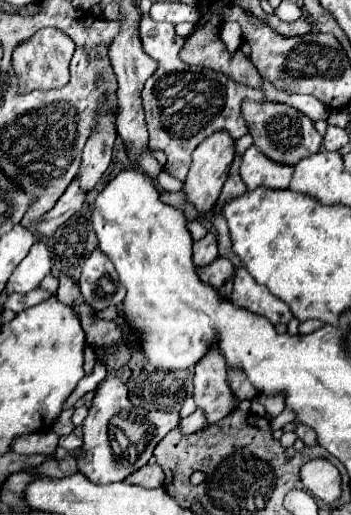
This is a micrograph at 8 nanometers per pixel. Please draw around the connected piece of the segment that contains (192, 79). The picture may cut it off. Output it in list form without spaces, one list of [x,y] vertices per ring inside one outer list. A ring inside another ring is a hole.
[[[149,16],[141,20],[141,42],[143,50],[157,60],[157,70],[145,82],[143,88],[143,108],[149,128],[149,146],[151,150],[163,150],[167,154],[165,170],[177,180],[185,180],[191,166],[191,152],[201,144],[209,134],[217,130],[229,130],[233,138],[247,134],[245,120],[241,116],[241,100],[263,100],[263,92],[237,84],[225,74],[187,66],[179,58],[183,38],[175,32],[175,26],[169,22],[155,22]]]

